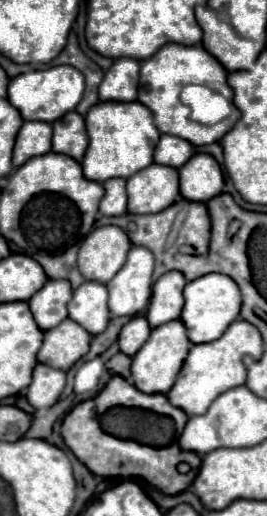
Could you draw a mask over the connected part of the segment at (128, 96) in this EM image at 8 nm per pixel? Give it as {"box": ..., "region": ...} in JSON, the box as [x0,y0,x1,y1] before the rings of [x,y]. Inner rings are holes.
{"box":[99,58,139,102],"region":[[[117,58],[113,66],[105,72],[103,82],[99,84],[101,102],[133,102],[137,100],[137,76],[139,62],[133,58]]]}

